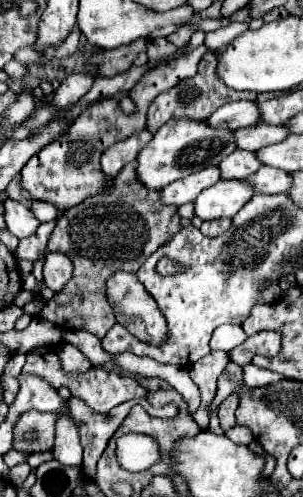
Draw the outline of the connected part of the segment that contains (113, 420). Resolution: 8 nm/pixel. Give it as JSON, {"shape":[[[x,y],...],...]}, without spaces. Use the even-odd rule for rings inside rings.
{"shape":[[[71,397],[71,399],[69,399],[71,419],[75,421],[75,425],[79,425],[79,439],[81,439],[81,445],[83,445],[83,449],[85,449],[83,475],[85,475],[87,479],[93,479],[93,475],[95,475],[95,471],[97,471],[97,461],[99,461],[99,457],[103,455],[103,451],[105,451],[109,439],[111,439],[113,433],[119,429],[119,425],[123,423],[123,419],[127,417],[127,413],[131,411],[131,407],[136,404],[141,405],[141,407],[143,407],[147,413],[151,413],[153,417],[173,418],[177,417],[177,413],[179,413],[179,407],[177,407],[175,403],[167,403],[165,407],[153,407],[146,398],[132,399],[127,401],[127,403],[121,403],[121,405],[114,407],[109,413],[91,411],[91,407],[89,407],[85,401],[79,401],[77,397]]]}

